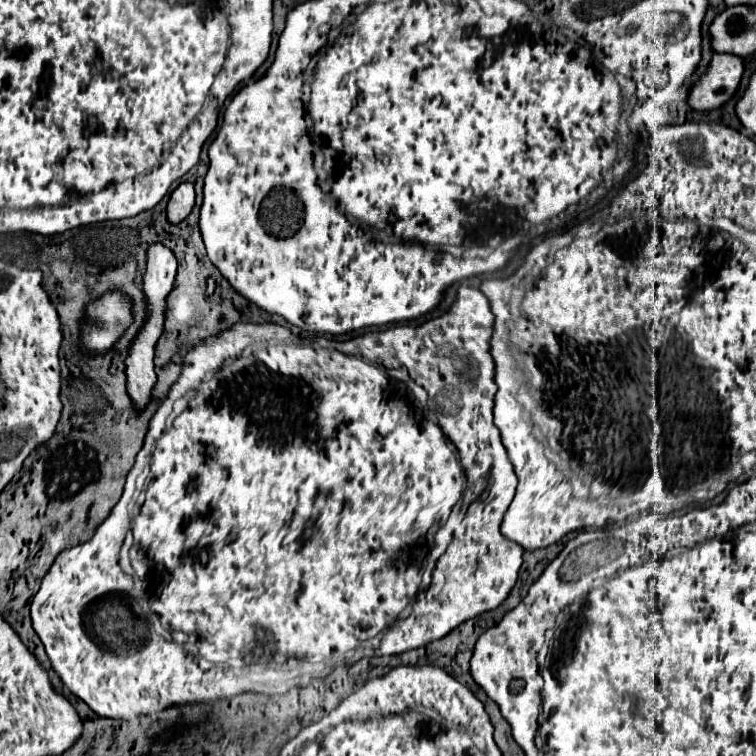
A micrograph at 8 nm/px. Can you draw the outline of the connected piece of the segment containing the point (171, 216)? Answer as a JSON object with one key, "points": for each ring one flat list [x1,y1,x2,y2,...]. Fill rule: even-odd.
{"points":[[180,183,168,201,168,221,180,223,190,215,194,207,194,185,192,183]]}

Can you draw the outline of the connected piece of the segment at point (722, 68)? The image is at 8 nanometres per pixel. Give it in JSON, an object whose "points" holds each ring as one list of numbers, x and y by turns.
{"points":[[716,53,706,75,692,85,688,103,692,109,710,111,734,97,744,75,744,59,730,53]]}

